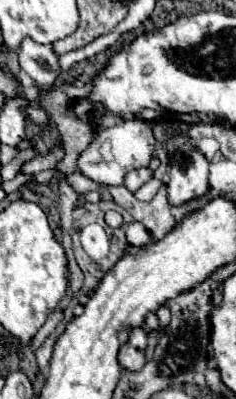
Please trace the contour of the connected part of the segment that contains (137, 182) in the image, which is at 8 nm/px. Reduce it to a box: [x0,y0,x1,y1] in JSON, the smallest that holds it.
[125,168,153,192]

